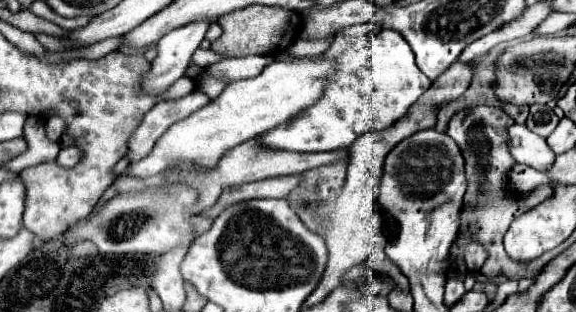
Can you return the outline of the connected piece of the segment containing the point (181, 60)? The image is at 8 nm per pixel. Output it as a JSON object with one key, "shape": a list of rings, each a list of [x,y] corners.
{"shape":[[[192,21],[190,25],[182,25],[182,29],[166,33],[158,41],[158,57],[142,79],[146,93],[160,93],[184,75],[190,57],[200,47],[208,27],[210,21]]]}

